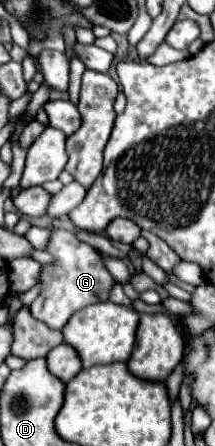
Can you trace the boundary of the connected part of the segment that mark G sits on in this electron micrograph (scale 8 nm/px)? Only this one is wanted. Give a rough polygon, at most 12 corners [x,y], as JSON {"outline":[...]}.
{"outline":[[53,231],[35,319],[63,329],[75,311],[109,299],[99,251]]}

